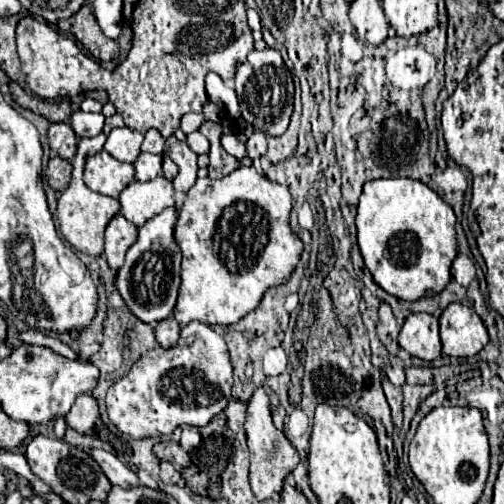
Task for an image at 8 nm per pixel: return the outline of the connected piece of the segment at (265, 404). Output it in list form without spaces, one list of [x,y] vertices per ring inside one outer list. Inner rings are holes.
[[[259,386],[249,402],[247,402],[247,418],[245,418],[245,434],[247,434],[247,444],[251,452],[251,474],[249,482],[259,500],[265,498],[275,498],[283,486],[285,476],[295,470],[299,464],[299,454],[283,434],[283,430],[277,430],[271,418],[271,408],[269,408],[269,396],[263,386]]]

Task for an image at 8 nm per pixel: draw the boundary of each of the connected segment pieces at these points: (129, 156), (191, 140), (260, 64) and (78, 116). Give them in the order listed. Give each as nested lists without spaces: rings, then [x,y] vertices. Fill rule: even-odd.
[[[127,126],[113,128],[111,134],[107,136],[103,150],[109,152],[119,162],[135,162],[137,156],[141,154],[141,142],[143,142],[141,132],[131,130]]]
[[[201,132],[187,134],[187,140],[185,142],[189,144],[189,148],[193,152],[197,152],[197,154],[209,154],[209,140]]]
[[[253,50],[247,62],[237,68],[235,92],[239,98],[243,120],[249,122],[253,128],[265,132],[267,136],[281,136],[287,130],[289,118],[293,114],[293,78],[279,50]]]
[[[77,110],[71,114],[69,124],[75,130],[75,134],[83,138],[83,136],[97,136],[103,130],[103,120],[105,120],[103,114],[85,114]]]

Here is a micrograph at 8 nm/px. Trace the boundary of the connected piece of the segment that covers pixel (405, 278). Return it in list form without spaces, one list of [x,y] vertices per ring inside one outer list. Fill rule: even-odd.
[[[381,178],[381,180],[371,180],[371,182],[365,182],[363,186],[363,194],[359,198],[359,206],[357,206],[357,218],[355,218],[355,226],[357,226],[357,240],[359,240],[359,248],[361,248],[361,254],[363,254],[363,260],[365,260],[365,266],[369,268],[369,272],[373,274],[373,280],[391,296],[399,298],[399,300],[419,300],[427,294],[439,294],[451,280],[451,262],[455,260],[457,256],[457,240],[455,240],[455,214],[453,214],[453,208],[443,202],[427,184],[419,182],[419,180],[411,180],[411,178]]]

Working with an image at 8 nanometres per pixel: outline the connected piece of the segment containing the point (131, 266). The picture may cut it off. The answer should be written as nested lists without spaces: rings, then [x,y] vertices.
[[[177,206],[167,208],[139,228],[139,238],[127,250],[125,264],[117,270],[117,276],[115,276],[115,286],[121,298],[125,300],[129,312],[147,324],[157,324],[169,318],[177,302],[179,270],[181,270],[181,250],[173,238],[177,210],[179,210]]]

